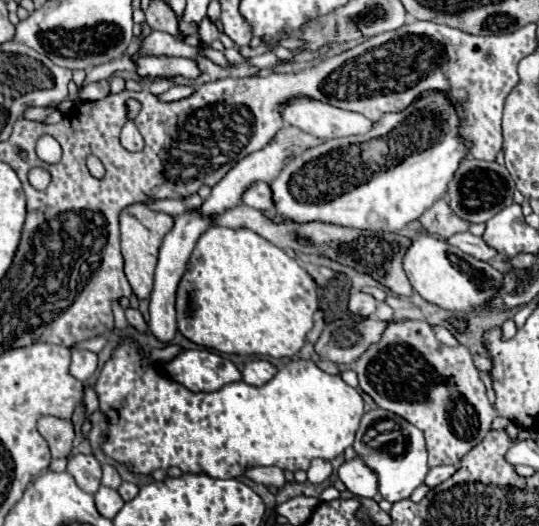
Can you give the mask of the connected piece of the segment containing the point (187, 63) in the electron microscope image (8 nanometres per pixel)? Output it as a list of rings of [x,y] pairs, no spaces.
[[[143,54],[135,58],[135,74],[145,80],[155,80],[155,78],[173,78],[173,76],[183,76],[187,80],[199,78],[203,72],[199,64],[191,58],[175,58],[175,56],[151,56]]]

